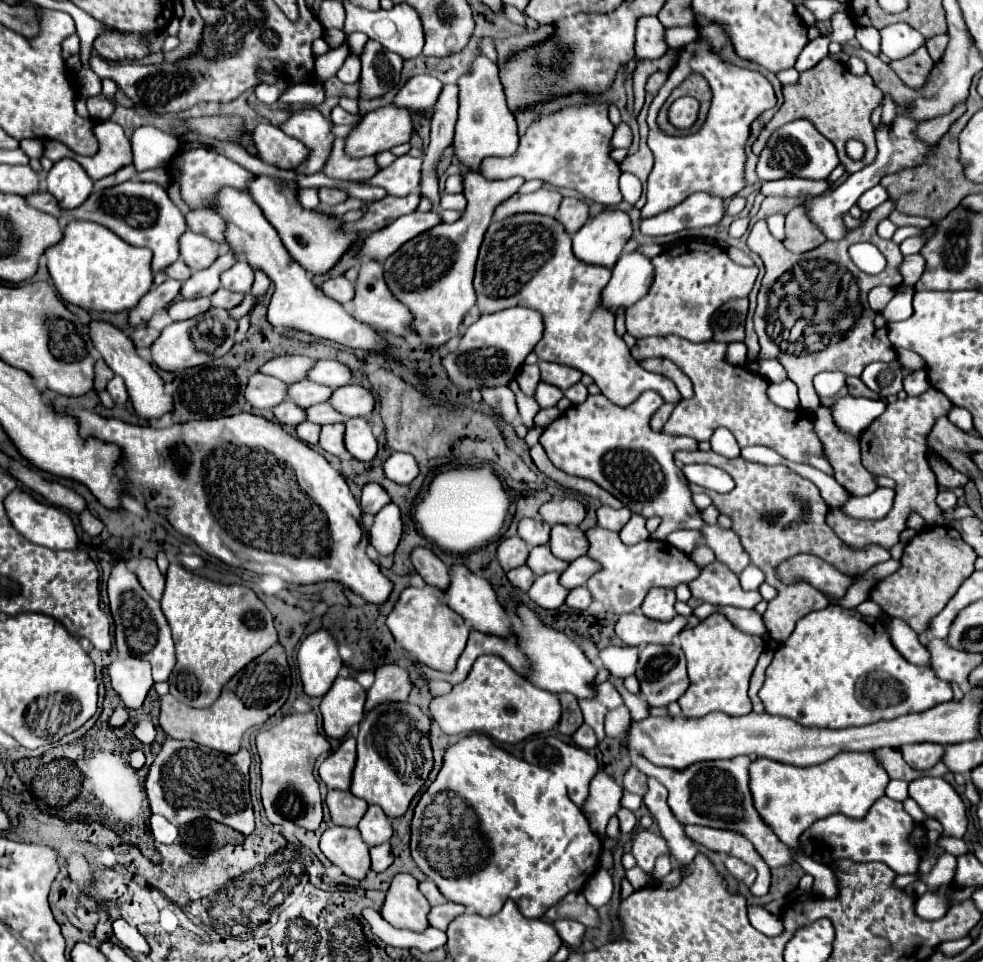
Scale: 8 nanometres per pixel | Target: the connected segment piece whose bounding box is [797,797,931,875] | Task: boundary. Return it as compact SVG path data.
M881 797L875 801L871 811L865 815L865 819L847 819L845 815L829 815L825 819L815 821L801 837L799 837L799 851L809 855L811 859L831 865L837 859L851 859L855 863L867 863L867 861L881 861L887 867L891 867L897 875L917 873L919 857L925 857L931 849L931 843L927 839L927 829L919 823L913 827L913 819L905 813L903 805L899 801L893 801L889 797Z

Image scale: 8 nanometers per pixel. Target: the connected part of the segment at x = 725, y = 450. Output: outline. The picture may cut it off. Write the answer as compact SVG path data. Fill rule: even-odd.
M725 427L715 429L715 433L711 437L711 447L713 447L715 453L719 453L723 457L737 457L741 453L733 433L729 429L725 429Z

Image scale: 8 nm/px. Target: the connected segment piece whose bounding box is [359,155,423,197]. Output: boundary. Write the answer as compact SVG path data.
M411 155L397 157L387 169L381 169L371 179L359 181L359 183L377 185L377 187L383 187L389 195L403 197L403 195L419 189L421 161L423 161L421 157L411 157Z

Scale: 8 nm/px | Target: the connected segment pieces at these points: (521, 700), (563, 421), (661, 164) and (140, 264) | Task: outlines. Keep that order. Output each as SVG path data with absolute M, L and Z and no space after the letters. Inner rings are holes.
M497 655L479 657L469 677L455 685L451 693L439 695L429 705L433 719L447 735L483 733L499 743L521 743L523 739L551 731L561 719L561 707L557 695L531 685L527 679L519 679L503 659Z
M655 391L643 393L627 407L611 403L605 395L589 395L585 403L573 405L543 431L543 449L551 463L567 475L591 479L627 505L633 513L641 513L643 517L661 517L663 535L651 535L651 539L665 541L675 529L703 529L705 543L713 549L717 561L727 565L731 573L741 575L751 561L741 547L739 537L731 529L723 531L719 527L703 525L701 513L691 503L687 481L681 469L677 469L673 463L675 451L697 451L697 441L691 437L653 433L649 429L649 419L661 405L663 399Z
M693 41L685 45L679 51L679 61L671 69L667 83L659 89L655 99L649 105L647 125L649 125L649 149L655 155L655 165L649 175L647 185L647 203L641 209L641 219L655 217L663 211L669 211L677 203L683 203L689 195L697 191L707 191L709 195L727 199L737 195L743 187L743 165L745 165L745 151L743 145L749 137L749 123L759 117L765 109L771 109L777 103L771 83L757 71L733 67L719 59L707 43ZM701 73L713 91L713 101L709 109L709 117L705 125L695 133L687 137L667 137L659 131L655 117L665 103L665 99L671 95L671 91L685 81L687 75Z
M71 221L59 245L45 251L47 269L61 299L93 311L129 311L151 289L151 251L137 249L97 223Z

